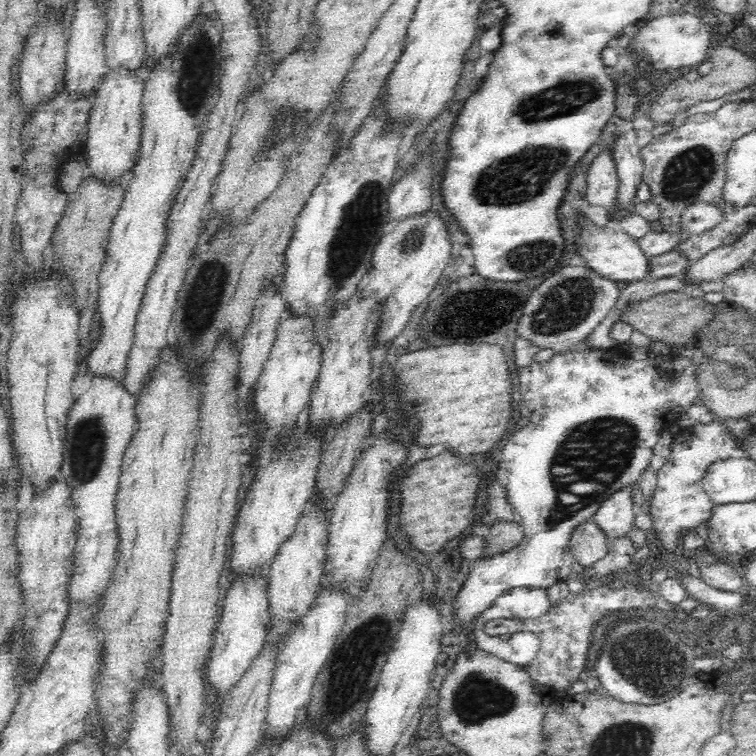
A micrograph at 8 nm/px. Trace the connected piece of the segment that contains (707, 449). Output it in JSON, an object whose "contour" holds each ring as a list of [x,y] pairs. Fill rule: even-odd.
{"contour":[[[712,419],[705,423],[695,424],[676,432],[674,444],[666,464],[658,470],[657,486],[654,490],[652,500],[650,500],[650,517],[653,521],[651,536],[666,550],[679,552],[679,538],[688,529],[695,529],[701,524],[705,524],[713,516],[712,510],[715,504],[703,489],[703,478],[708,468],[718,462],[718,460],[739,459],[747,456],[746,450],[742,448],[742,440],[734,435],[723,419]]]}

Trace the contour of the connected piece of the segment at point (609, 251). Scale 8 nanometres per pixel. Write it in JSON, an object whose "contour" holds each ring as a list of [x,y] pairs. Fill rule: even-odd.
{"contour":[[[588,218],[582,220],[582,235],[577,242],[579,254],[587,260],[588,267],[607,280],[624,286],[626,284],[653,280],[651,260],[641,250],[638,239],[614,225],[595,226]]]}

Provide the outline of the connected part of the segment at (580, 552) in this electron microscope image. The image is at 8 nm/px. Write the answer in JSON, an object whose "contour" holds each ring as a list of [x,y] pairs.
{"contour":[[[592,520],[582,524],[570,538],[574,559],[583,566],[591,566],[610,554],[610,538]]]}

